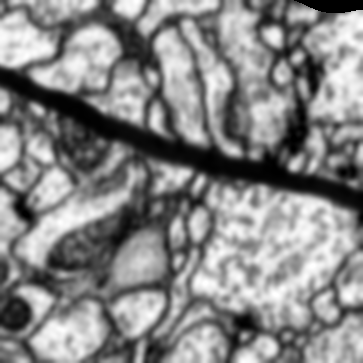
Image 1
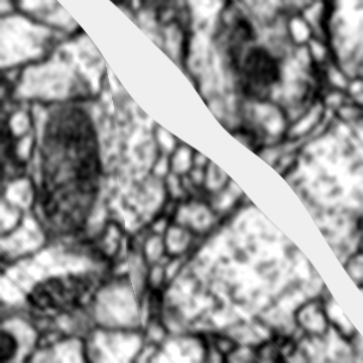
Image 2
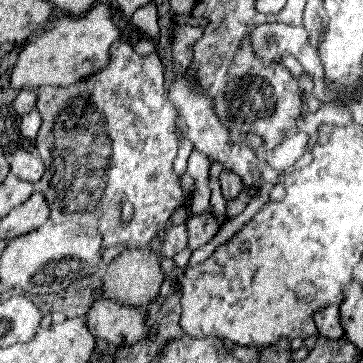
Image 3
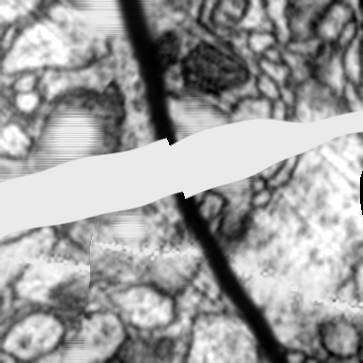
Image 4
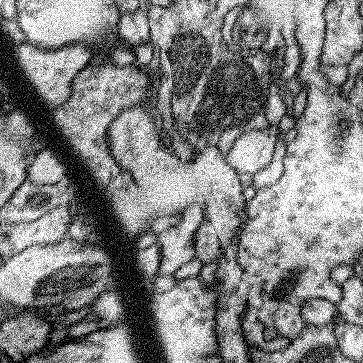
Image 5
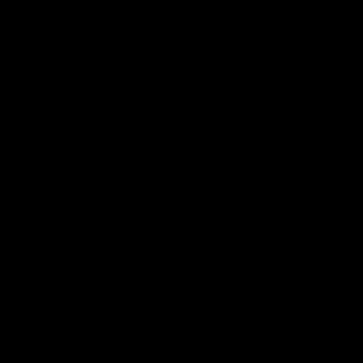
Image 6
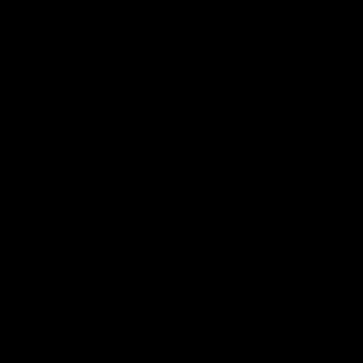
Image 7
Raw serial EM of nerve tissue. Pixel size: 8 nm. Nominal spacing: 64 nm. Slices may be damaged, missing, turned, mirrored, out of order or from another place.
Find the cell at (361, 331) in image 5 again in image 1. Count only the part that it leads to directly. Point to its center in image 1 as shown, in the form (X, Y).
(355, 282)

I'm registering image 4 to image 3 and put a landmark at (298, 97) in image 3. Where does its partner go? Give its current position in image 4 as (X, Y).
(261, 63)

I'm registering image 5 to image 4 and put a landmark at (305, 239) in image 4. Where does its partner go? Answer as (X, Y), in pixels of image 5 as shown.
(300, 221)

